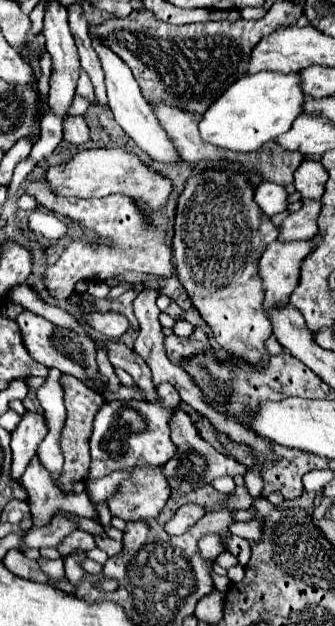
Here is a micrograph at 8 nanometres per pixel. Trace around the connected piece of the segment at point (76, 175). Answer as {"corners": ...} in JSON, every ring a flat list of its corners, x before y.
{"corners":[[96,148,96,150,80,150,62,166,52,166,46,170,46,180,50,188,58,196,76,196,76,198,102,198,110,194,126,194,134,200,150,204,154,210,162,208,170,190,172,182,154,172,148,164,144,164,136,154,126,152,124,148]]}

